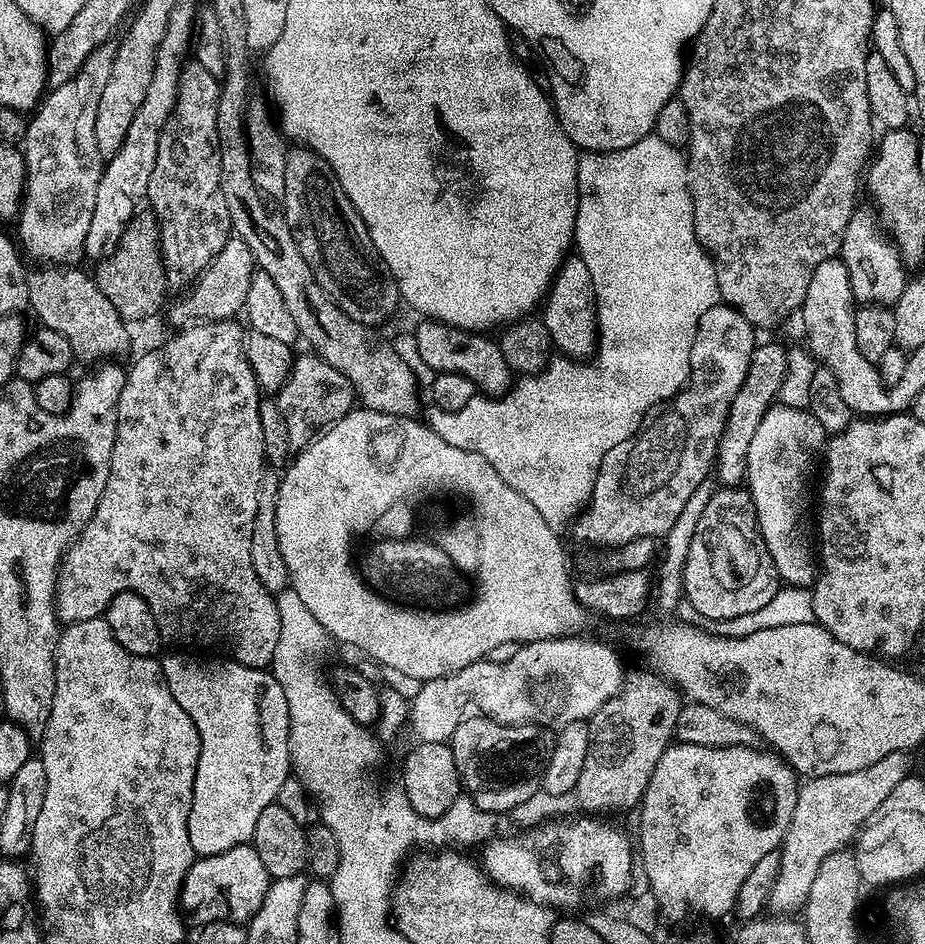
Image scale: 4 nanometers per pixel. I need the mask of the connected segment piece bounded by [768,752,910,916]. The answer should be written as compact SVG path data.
M891 752L886 758L878 758L874 766L866 766L866 770L814 776L800 784L790 826L778 849L780 869L768 899L768 908L773 913L792 916L803 909L822 862L835 851L847 849L878 806L890 798L890 790L909 776L908 758L908 752Z

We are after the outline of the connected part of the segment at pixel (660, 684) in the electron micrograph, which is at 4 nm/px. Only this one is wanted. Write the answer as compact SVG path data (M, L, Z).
M651 670L644 672L629 671L624 684L615 696L611 696L598 711L587 721L590 734L590 746L586 750L586 762L582 762L582 774L578 774L578 782L574 799L581 804L588 814L608 814L604 812L624 812L627 808L635 809L646 794L646 786L650 786L650 778L654 774L654 766L658 766L658 758L673 743L676 734L678 714L682 707L682 696L676 685L657 676Z

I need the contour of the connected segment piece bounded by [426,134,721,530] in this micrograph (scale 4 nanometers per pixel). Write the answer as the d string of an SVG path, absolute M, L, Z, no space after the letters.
M655 134L634 142L634 146L626 146L622 150L613 152L584 152L578 162L578 214L576 215L576 238L574 241L575 255L582 258L590 266L590 282L594 282L594 294L596 295L596 327L598 329L598 343L596 354L591 357L590 362L573 360L563 354L553 355L552 361L545 366L541 372L533 376L519 377L512 387L503 396L485 396L478 394L462 406L462 410L442 410L435 406L429 407L426 423L429 428L450 442L450 446L459 446L462 450L470 450L474 454L482 454L498 474L522 498L527 498L546 523L557 530L564 530L575 521L576 517L584 511L588 500L594 490L594 482L598 478L598 470L602 466L602 458L618 446L618 442L626 442L640 429L644 423L645 416L653 408L669 401L677 396L684 385L688 382L690 374L690 350L694 346L696 331L700 325L702 314L710 310L715 304L721 303L720 291L718 290L718 278L712 265L708 251L698 242L694 230L694 210L692 199L688 189L688 161L685 153L677 145L670 142L662 142Z

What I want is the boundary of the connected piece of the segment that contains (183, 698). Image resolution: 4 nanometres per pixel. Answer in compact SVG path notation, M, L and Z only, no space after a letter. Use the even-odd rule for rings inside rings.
M192 654L180 655L184 656L163 657L160 672L170 694L174 694L174 702L190 714L200 739L188 819L190 846L197 857L217 856L251 841L258 814L276 803L276 795L290 777L286 694L271 671L263 668L251 668L231 658L195 660Z

